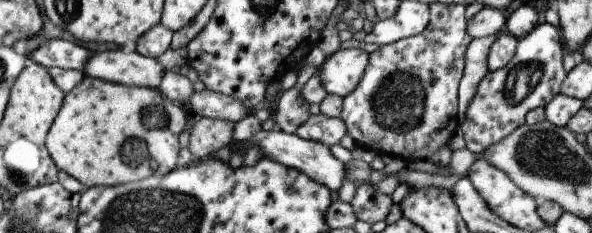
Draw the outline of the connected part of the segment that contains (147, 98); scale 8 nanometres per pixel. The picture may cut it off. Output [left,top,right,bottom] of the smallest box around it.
[45,75,185,188]

